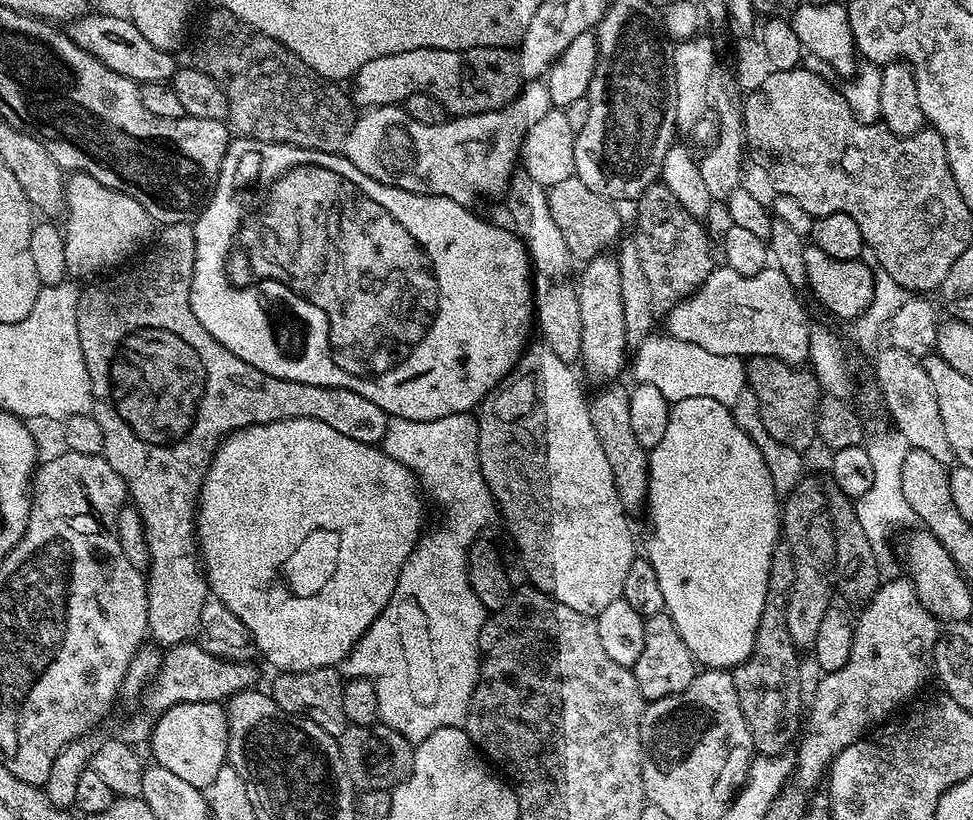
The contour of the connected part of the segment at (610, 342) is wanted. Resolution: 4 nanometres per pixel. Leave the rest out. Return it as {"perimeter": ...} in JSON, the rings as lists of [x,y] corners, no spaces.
{"perimeter":[[[601,254],[587,261],[580,272],[580,280],[576,284],[578,294],[578,311],[582,318],[582,350],[580,351],[579,363],[584,364],[588,376],[599,382],[612,382],[617,379],[620,371],[625,371],[626,356],[624,351],[630,348],[626,338],[626,322],[622,319],[622,278],[618,278],[618,259],[612,254]]]}

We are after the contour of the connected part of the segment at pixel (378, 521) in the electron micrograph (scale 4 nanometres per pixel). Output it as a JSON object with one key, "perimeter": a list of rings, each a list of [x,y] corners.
{"perimeter":[[[294,418],[293,420],[279,420],[278,422],[270,422],[269,424],[251,424],[248,428],[240,428],[233,432],[230,436],[225,436],[220,448],[214,454],[212,464],[208,467],[208,472],[204,475],[204,485],[200,491],[200,502],[196,505],[196,543],[200,546],[200,559],[202,561],[202,571],[207,579],[211,595],[215,599],[220,600],[226,605],[236,617],[246,626],[249,636],[257,653],[260,652],[273,664],[274,667],[280,668],[281,673],[286,672],[311,672],[319,673],[322,668],[336,668],[341,660],[345,660],[352,652],[352,647],[362,638],[362,634],[366,634],[366,630],[378,618],[378,614],[382,614],[382,610],[390,602],[390,598],[394,594],[394,586],[400,577],[400,571],[408,556],[416,548],[422,533],[425,531],[424,524],[424,504],[425,497],[422,495],[422,489],[416,479],[416,475],[406,466],[402,466],[402,462],[398,462],[394,458],[390,458],[384,453],[383,447],[375,444],[363,444],[362,442],[354,442],[354,438],[346,438],[346,434],[338,434],[338,430],[334,430],[331,426],[326,426],[326,422],[318,422],[310,418]]]}

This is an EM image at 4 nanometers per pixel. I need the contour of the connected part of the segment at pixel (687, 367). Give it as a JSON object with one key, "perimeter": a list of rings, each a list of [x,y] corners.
{"perimeter":[[[667,334],[647,336],[641,344],[635,345],[636,357],[631,357],[630,372],[636,375],[636,384],[652,384],[662,393],[669,405],[686,398],[714,398],[731,408],[738,402],[738,394],[746,387],[746,364],[741,357],[726,354],[710,354],[694,342],[675,340]]]}

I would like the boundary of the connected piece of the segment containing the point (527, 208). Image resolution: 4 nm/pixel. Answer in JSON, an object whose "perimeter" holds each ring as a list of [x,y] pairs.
{"perimeter":[[[523,170],[517,171],[508,181],[503,200],[505,206],[508,207],[508,216],[512,219],[511,227],[528,250],[531,267],[537,273],[540,271],[544,276],[552,276],[548,278],[567,277],[564,275],[574,267],[574,261],[566,246],[566,238],[562,238],[562,230],[558,230],[554,218],[550,218],[548,194],[543,186],[534,182],[534,178],[530,178]]]}

